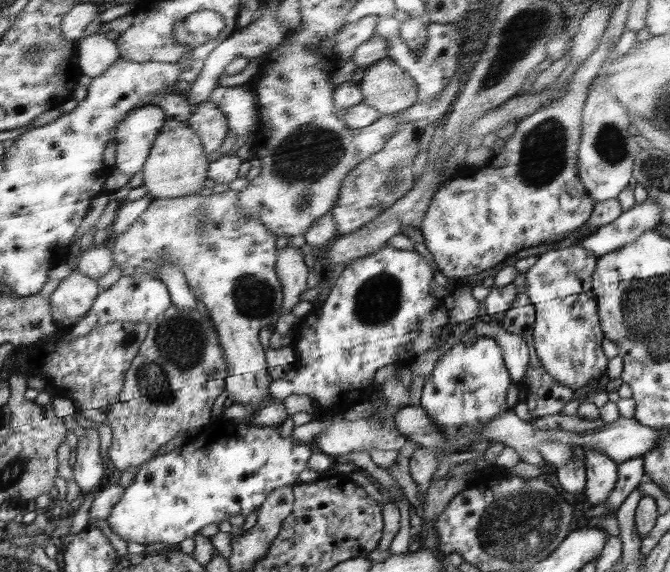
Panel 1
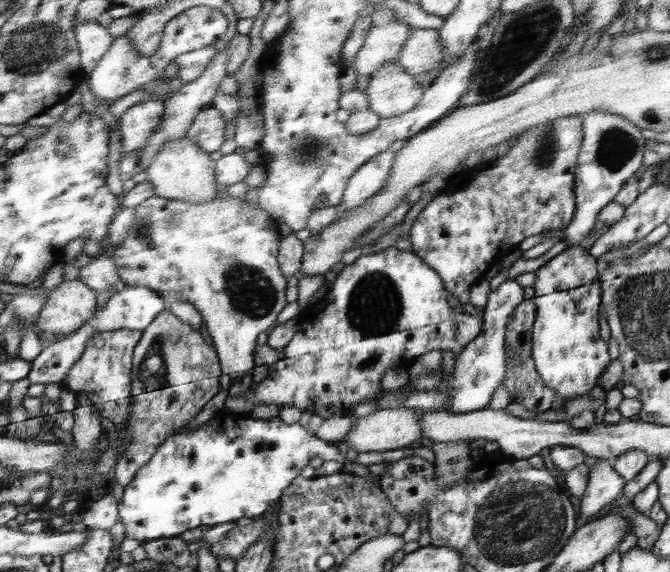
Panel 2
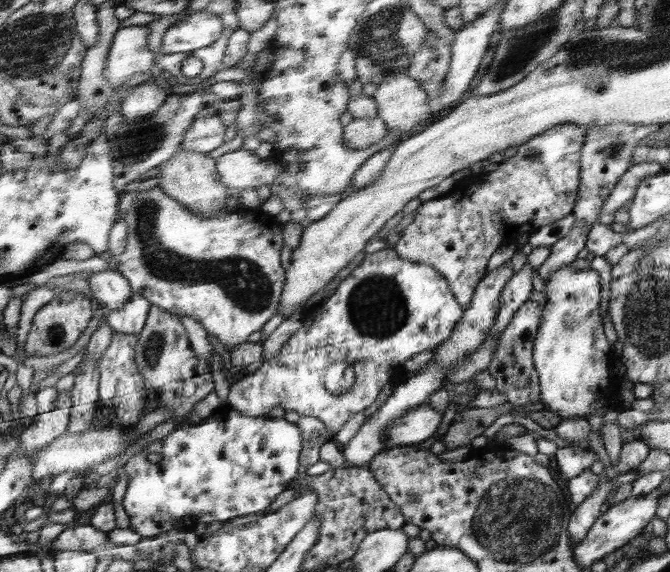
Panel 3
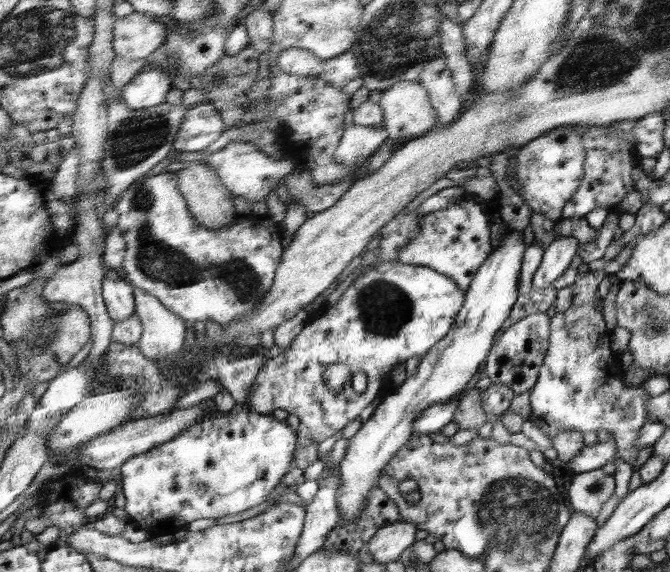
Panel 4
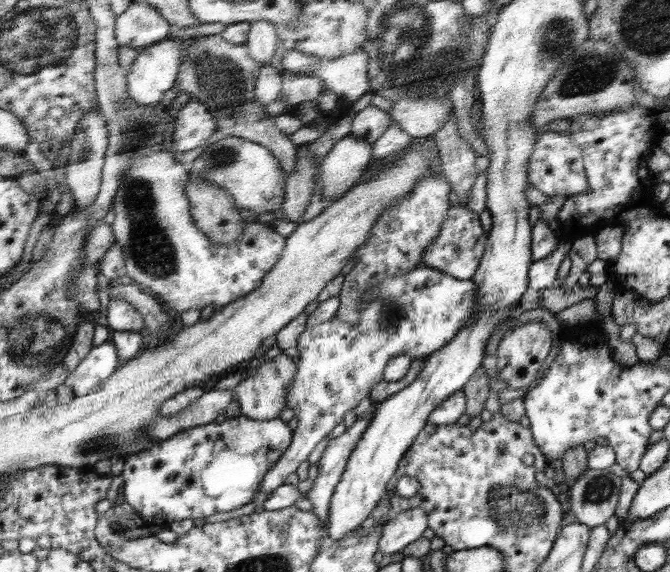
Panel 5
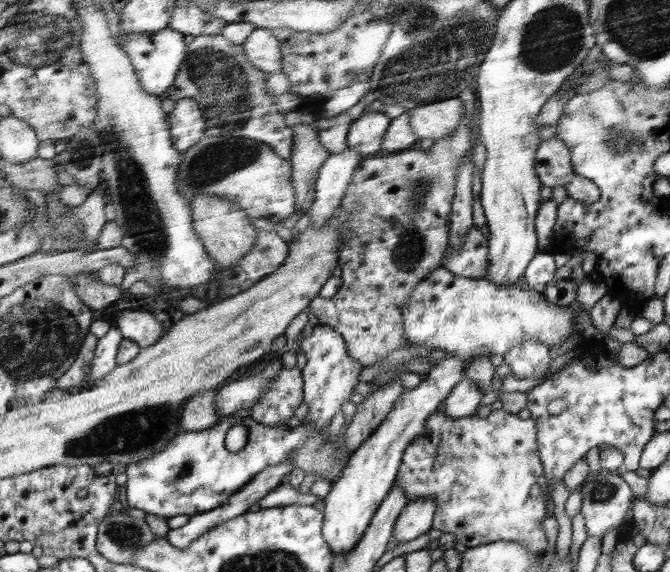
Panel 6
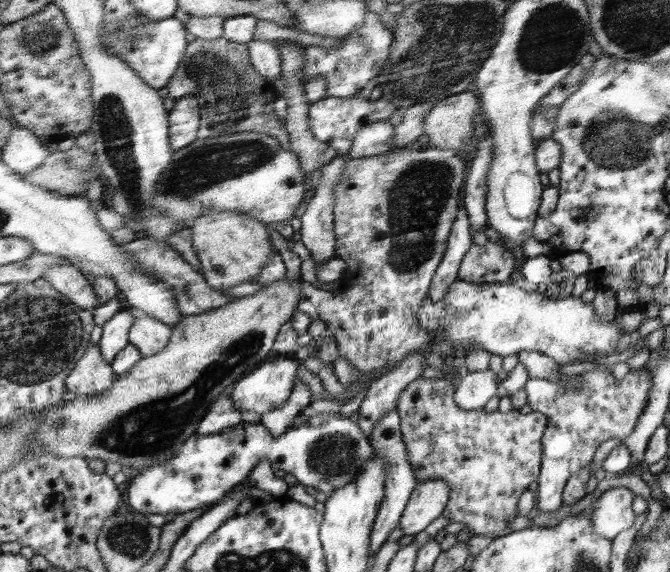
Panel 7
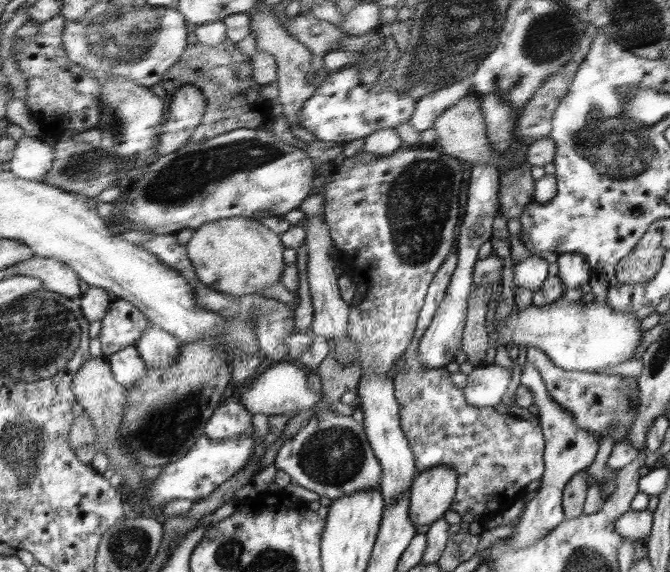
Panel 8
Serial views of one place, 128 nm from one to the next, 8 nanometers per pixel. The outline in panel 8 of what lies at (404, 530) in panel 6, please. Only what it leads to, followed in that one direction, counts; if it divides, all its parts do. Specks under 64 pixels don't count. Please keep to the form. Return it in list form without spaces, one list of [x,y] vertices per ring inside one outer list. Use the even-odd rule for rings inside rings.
[[[438,465],[418,472],[418,478],[414,480],[414,483],[409,488],[409,497],[411,500],[410,515],[415,527],[430,526],[438,519],[442,519],[444,513],[451,508],[457,490],[458,476],[455,468]]]

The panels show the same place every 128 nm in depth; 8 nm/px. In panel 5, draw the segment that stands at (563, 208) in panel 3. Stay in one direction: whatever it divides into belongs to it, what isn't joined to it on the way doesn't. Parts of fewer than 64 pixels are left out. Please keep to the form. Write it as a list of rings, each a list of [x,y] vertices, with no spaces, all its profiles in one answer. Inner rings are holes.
[[[567,132],[540,133],[530,158],[531,186],[546,196],[568,195],[570,198],[586,192],[590,187],[583,164],[583,149]],[[452,206],[443,223],[440,234],[432,241],[430,248],[424,252],[423,264],[428,268],[438,269],[457,280],[474,279],[479,269],[480,260],[487,249],[487,233],[480,225],[479,216],[468,209]]]

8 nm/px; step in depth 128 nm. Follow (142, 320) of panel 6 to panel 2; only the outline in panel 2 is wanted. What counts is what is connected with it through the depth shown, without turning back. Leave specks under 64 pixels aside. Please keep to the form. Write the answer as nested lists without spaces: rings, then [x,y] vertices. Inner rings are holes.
[[[101,255],[92,258],[88,266],[80,268],[79,280],[91,286],[97,294],[110,289],[116,291],[122,286],[114,260]]]

